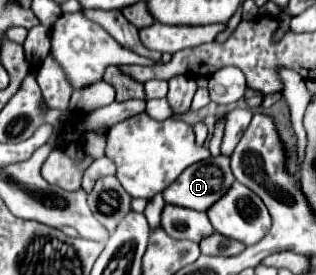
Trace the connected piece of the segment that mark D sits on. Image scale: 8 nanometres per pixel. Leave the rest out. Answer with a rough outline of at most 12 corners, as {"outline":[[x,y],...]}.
{"outline":[[230,158],[196,162],[162,192],[168,204],[202,212],[234,176]]}

